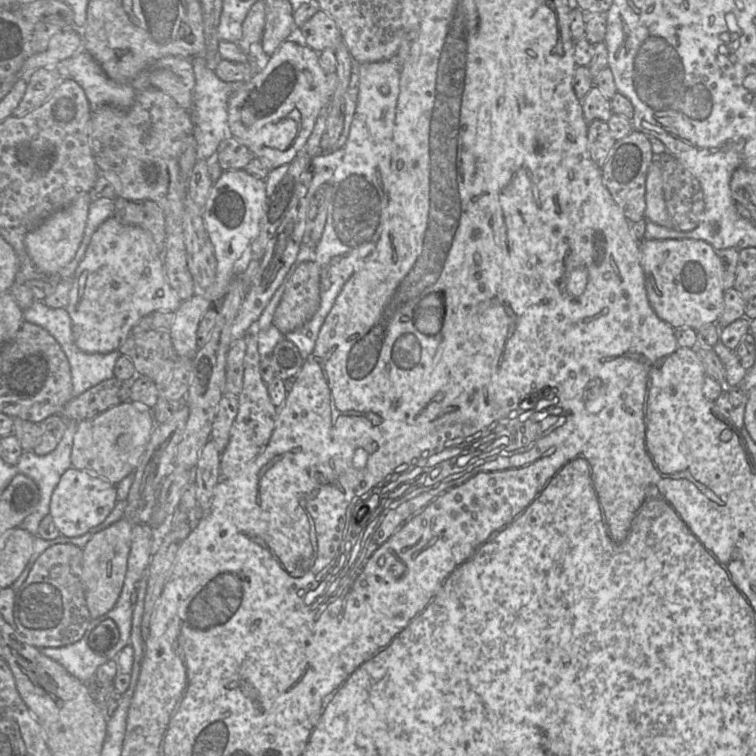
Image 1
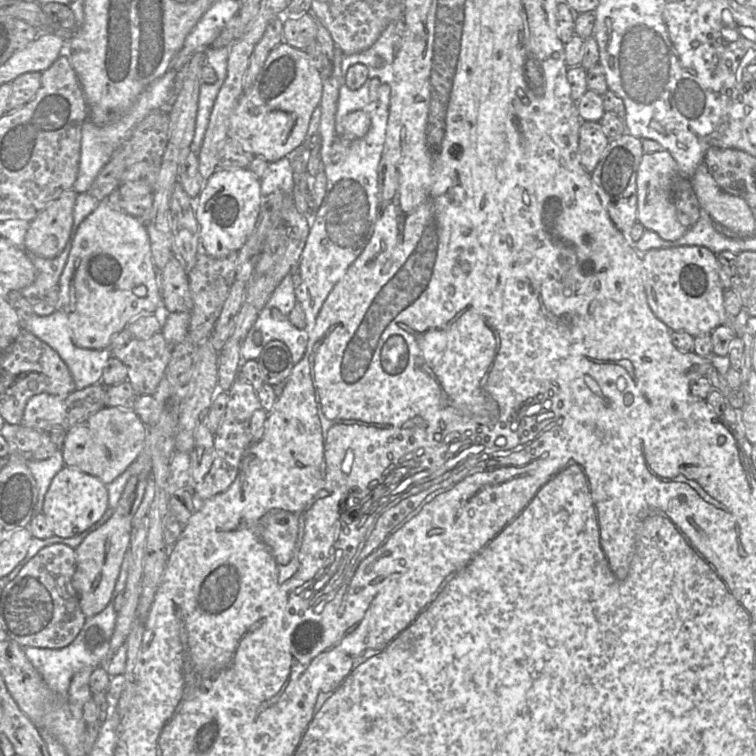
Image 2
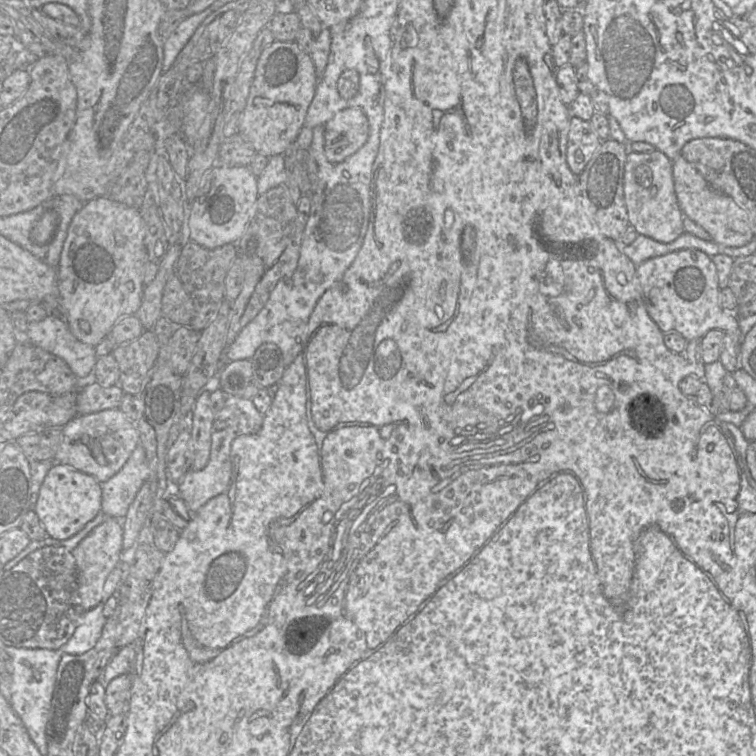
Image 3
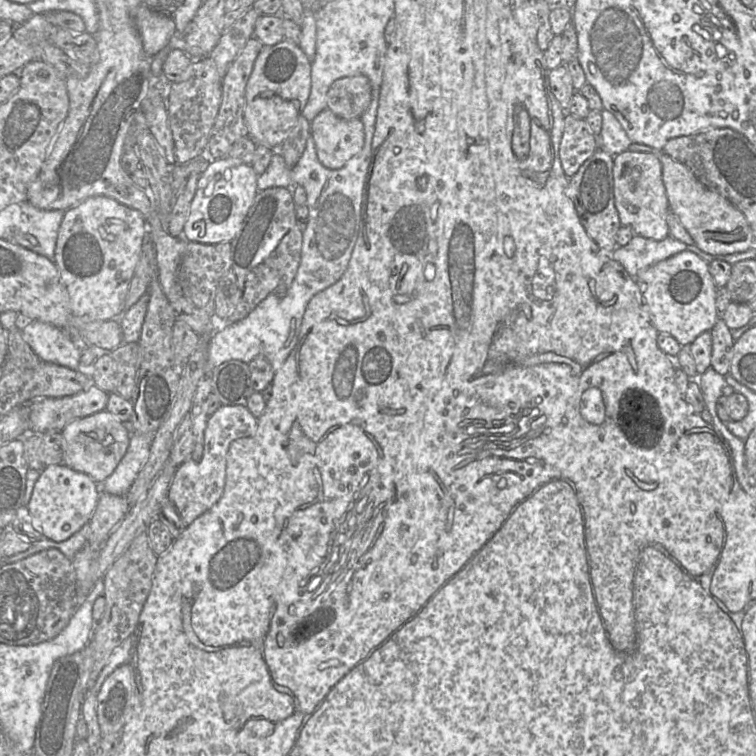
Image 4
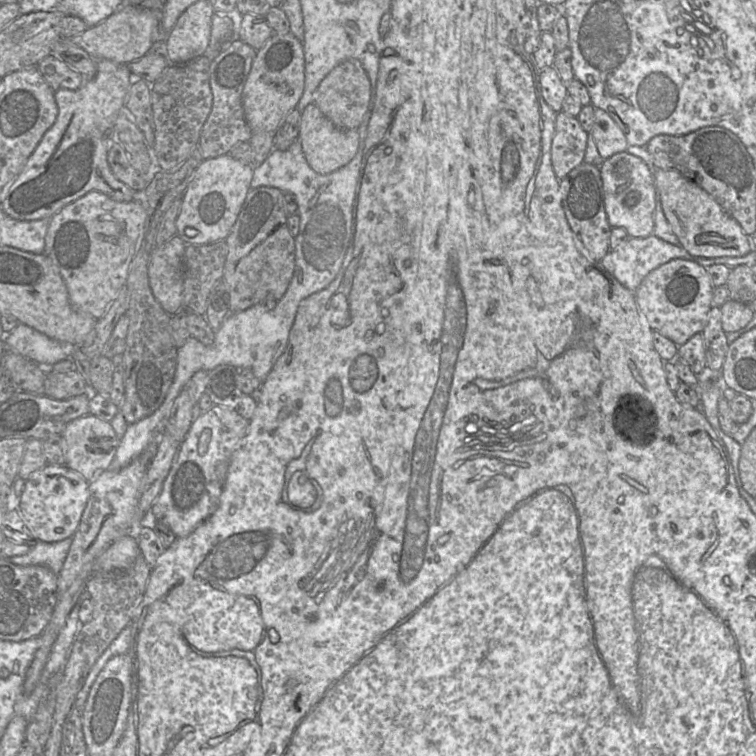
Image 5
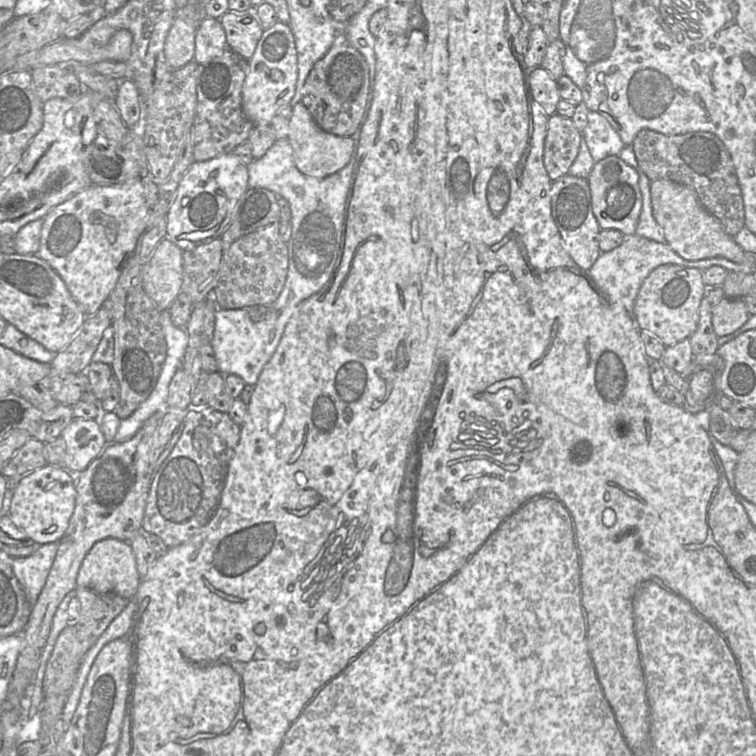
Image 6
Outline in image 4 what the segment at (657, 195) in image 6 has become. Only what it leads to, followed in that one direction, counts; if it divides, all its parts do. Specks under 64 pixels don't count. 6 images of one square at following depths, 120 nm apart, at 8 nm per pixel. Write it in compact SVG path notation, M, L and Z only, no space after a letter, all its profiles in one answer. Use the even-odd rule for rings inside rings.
M658 151L657 156L662 166L662 181L669 209L677 215L694 245L711 255L741 253L755 245L752 230L739 209L720 194L706 188L682 163L662 151Z

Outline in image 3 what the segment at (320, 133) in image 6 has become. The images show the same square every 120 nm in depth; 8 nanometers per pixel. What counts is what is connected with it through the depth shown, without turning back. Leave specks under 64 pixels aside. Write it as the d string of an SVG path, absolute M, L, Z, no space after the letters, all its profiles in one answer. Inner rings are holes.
M361 108L339 111L325 125L324 151L331 163L340 163L357 152L369 137L369 122Z

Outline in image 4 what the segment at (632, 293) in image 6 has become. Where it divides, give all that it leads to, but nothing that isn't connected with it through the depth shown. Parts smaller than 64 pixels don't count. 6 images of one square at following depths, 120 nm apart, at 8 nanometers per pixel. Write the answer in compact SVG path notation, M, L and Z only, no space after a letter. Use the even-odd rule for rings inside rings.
M634 235L626 245L617 246L611 254L612 258L619 262L632 277L636 277L641 270L682 251L693 252L706 262L717 259L694 244L687 248L686 245L671 236L663 240L653 240Z

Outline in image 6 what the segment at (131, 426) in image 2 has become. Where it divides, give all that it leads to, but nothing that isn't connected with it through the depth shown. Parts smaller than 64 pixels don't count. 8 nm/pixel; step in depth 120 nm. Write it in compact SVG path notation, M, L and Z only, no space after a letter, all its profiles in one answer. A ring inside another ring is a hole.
M73 419L62 431L66 444L66 469L79 475L107 446L99 419Z

